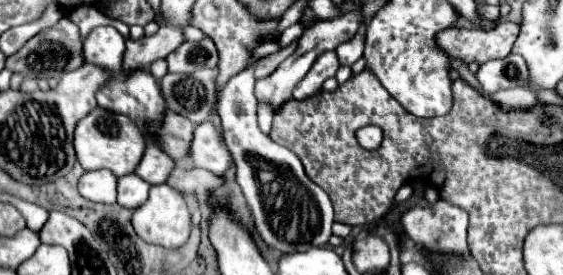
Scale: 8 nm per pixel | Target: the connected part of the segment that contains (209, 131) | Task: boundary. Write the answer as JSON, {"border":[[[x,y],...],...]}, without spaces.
{"border":[[[204,121],[196,127],[192,161],[196,167],[204,167],[214,175],[224,175],[234,165],[234,157],[212,121]]]}

